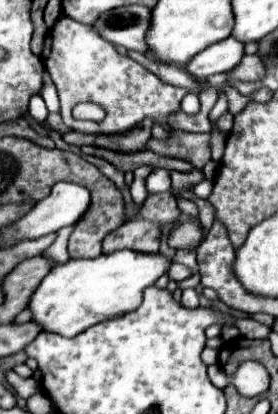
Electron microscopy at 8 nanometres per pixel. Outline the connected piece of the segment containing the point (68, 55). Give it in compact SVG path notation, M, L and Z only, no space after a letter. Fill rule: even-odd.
M70 18L56 20L44 40L44 50L40 58L56 84L64 124L70 130L84 134L126 132L138 126L140 120L148 116L152 116L154 120L164 120L168 114L180 110L180 100L188 94L186 88L164 84L158 76L142 68L132 58L118 54L116 48L100 34L96 34L92 26L80 24ZM80 102L100 104L106 110L106 118L102 122L74 120L72 106Z

